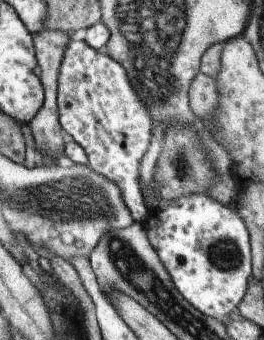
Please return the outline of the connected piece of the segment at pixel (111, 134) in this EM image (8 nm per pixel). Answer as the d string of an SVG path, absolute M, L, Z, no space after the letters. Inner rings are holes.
M77 36L68 40L65 45L57 68L56 84L55 101L59 127L84 151L86 165L105 179L111 180L120 189L132 221L140 223L148 209L143 205L139 191L139 162L147 151L152 123L143 104L139 103L136 93L131 89L124 69L109 59L104 51L96 52L87 47Z

